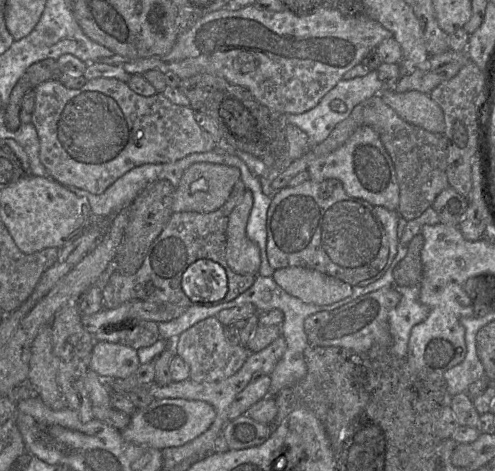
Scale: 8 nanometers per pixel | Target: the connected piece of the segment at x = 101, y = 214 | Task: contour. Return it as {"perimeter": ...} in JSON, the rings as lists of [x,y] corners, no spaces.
{"perimeter":[[[146,163],[126,172],[113,182],[103,193],[92,194],[75,186],[66,186],[79,197],[85,197],[93,217],[111,219],[116,213],[128,208],[135,197],[158,179],[163,163]]]}

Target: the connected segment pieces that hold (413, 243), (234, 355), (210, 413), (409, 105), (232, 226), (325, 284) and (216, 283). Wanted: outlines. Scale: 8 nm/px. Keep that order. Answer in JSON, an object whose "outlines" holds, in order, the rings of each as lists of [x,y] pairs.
{"outlines":[[[[421,233],[415,235],[408,244],[406,256],[394,269],[395,286],[418,286],[422,278],[421,250],[424,237]]],[[[210,316],[195,323],[177,337],[175,354],[189,365],[189,379],[201,383],[219,381],[233,375],[244,364],[250,352],[245,346],[228,341],[224,326],[215,316]]],[[[176,398],[155,399],[148,406],[137,408],[130,416],[128,426],[120,433],[127,442],[163,450],[192,441],[211,426],[215,417],[215,409],[205,401]]],[[[384,90],[376,95],[380,95],[384,103],[391,107],[404,121],[429,132],[444,132],[443,111],[430,98],[429,94],[416,90],[403,93]]],[[[246,189],[243,198],[229,217],[226,240],[226,262],[238,274],[257,276],[261,256],[258,245],[246,234],[246,226],[253,207],[253,194]]],[[[304,267],[276,269],[272,277],[286,293],[309,304],[329,305],[353,292],[350,284]]],[[[199,259],[190,264],[182,275],[181,286],[188,298],[198,305],[221,303],[227,293],[227,276],[220,264]]]]}

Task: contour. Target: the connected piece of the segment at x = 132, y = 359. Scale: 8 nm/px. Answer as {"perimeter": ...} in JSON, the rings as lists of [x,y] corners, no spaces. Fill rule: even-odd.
{"perimeter":[[[95,341],[89,369],[103,380],[127,378],[140,366],[137,350],[127,345]]]}

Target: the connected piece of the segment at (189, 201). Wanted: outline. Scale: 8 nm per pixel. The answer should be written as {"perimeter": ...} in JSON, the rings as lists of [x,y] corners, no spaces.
{"perimeter":[[[197,162],[183,173],[174,195],[172,212],[209,213],[219,209],[240,179],[236,167]]]}

